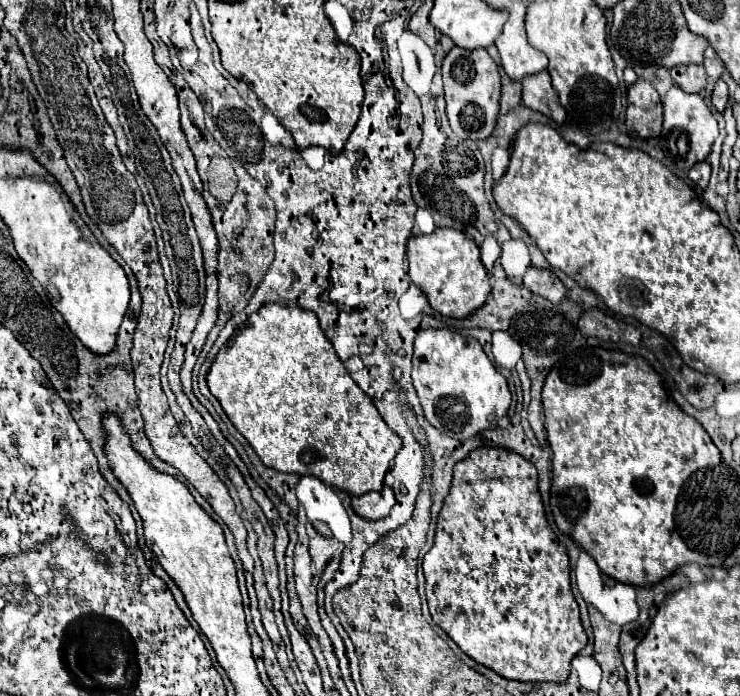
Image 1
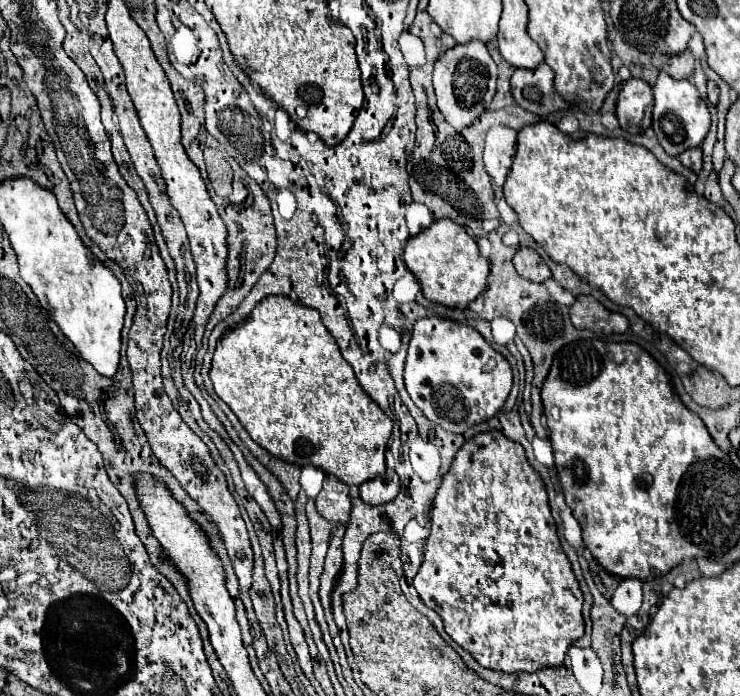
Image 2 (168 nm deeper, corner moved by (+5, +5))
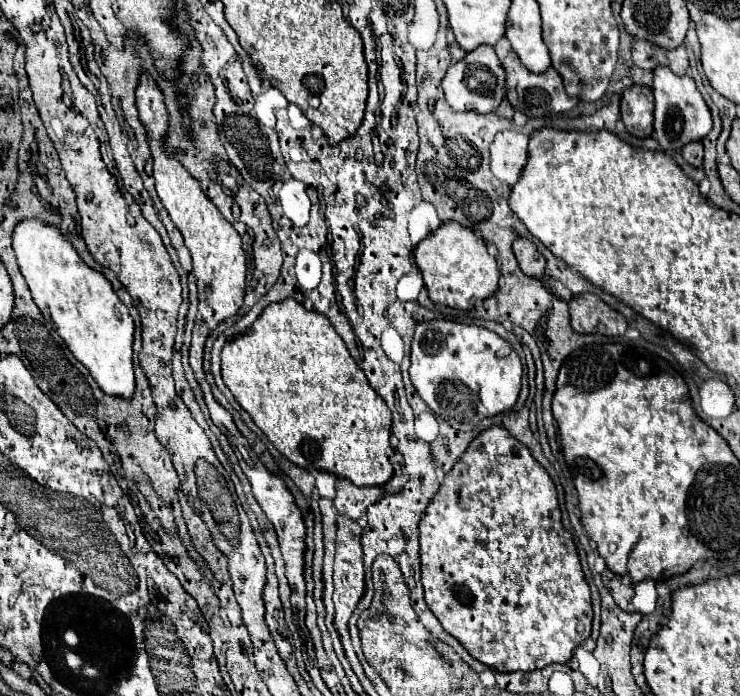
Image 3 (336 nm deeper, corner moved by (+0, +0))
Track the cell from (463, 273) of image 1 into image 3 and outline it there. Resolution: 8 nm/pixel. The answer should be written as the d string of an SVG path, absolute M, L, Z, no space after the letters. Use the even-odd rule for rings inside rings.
M456 221L442 223L438 231L420 241L414 249L414 261L434 303L468 311L498 289L500 271L496 259L488 255L486 243L482 239L478 239L470 229L462 227Z

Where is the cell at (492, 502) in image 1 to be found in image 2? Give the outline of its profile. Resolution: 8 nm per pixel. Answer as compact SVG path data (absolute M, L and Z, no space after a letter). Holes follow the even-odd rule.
M497 430L475 434L469 442L465 442L459 448L449 472L443 476L443 482L435 494L435 500L433 500L433 524L431 524L431 534L427 538L427 550L423 554L421 568L419 568L417 576L413 578L413 584L415 584L419 598L441 616L441 620L445 624L445 632L461 648L465 648L481 666L491 668L491 670L537 672L539 668L545 668L545 666L559 666L567 654L567 648L577 638L581 638L583 630L585 630L583 616L581 616L583 592L581 592L577 578L571 570L571 562L561 548L561 542L557 536L557 526L555 526L555 520L553 520L549 504L547 504L545 484L543 484L541 476L537 476L537 472L527 462L527 456L525 456L525 450L521 448L521 444L505 438L503 432L497 432Z

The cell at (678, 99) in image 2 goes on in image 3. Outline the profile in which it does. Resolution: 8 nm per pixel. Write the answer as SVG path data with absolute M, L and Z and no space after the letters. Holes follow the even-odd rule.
M658 67L654 69L654 99L656 99L656 109L654 109L654 131L658 133L658 143L664 151L674 151L680 153L682 147L690 141L702 141L710 129L712 129L712 115L710 109L700 95L696 83L688 75L676 75L668 67Z

